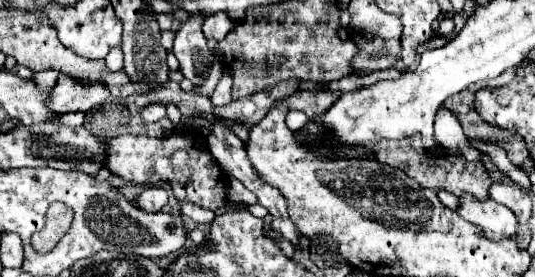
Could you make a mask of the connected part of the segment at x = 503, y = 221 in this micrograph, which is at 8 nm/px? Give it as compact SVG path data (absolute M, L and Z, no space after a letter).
M461 196L459 216L481 226L485 238L489 238L493 242L499 242L505 238L515 238L517 230L519 230L519 222L517 222L515 214L507 206L497 204L493 200L477 202L477 200L471 200L469 196Z

